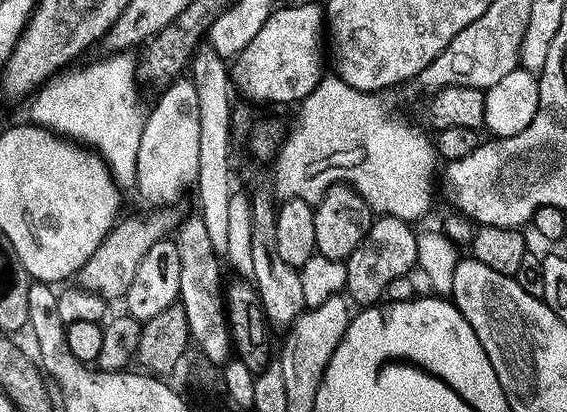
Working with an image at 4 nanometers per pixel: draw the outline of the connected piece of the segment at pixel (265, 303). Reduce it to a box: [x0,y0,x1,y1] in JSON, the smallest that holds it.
[247,213,306,328]

